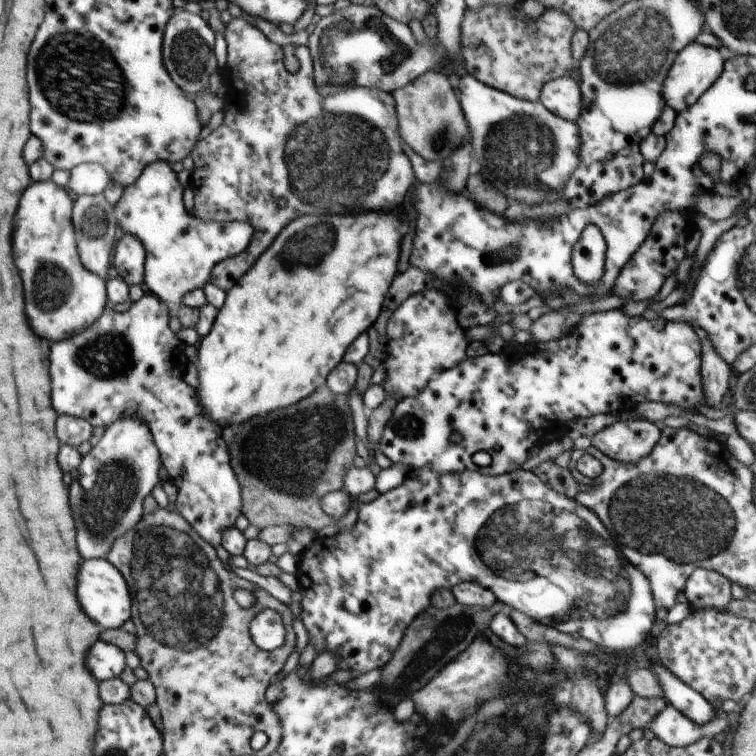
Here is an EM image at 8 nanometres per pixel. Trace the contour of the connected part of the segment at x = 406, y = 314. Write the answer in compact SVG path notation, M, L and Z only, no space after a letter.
M425 290L410 296L390 318L387 324L388 357L384 362L386 376L382 385L386 396L404 401L414 398L440 372L458 366L467 358L470 340L458 326L452 302L440 290Z

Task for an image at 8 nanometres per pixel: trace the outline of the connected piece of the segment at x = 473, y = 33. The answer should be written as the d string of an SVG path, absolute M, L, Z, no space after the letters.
M486 4L478 10L467 9L461 23L461 55L466 70L479 82L506 92L515 98L535 102L538 101L542 86L546 82L564 76L570 77L570 73L577 66L571 57L572 36L577 28L568 18L568 14L560 10L545 10L539 18L530 18L521 9L514 11L502 4L496 6Z

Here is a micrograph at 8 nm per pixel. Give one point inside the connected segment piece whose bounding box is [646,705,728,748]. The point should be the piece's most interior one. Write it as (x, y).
(670, 726)

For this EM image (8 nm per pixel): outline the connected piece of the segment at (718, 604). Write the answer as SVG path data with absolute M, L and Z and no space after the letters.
M698 568L694 570L686 582L683 594L692 609L718 608L725 610L733 600L731 583L726 576Z

